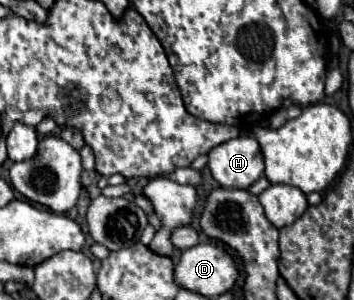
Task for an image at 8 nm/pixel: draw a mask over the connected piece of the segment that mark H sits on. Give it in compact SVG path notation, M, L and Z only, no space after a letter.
M236 137L220 143L208 153L208 167L222 187L248 189L258 177L262 177L264 159L256 139Z

